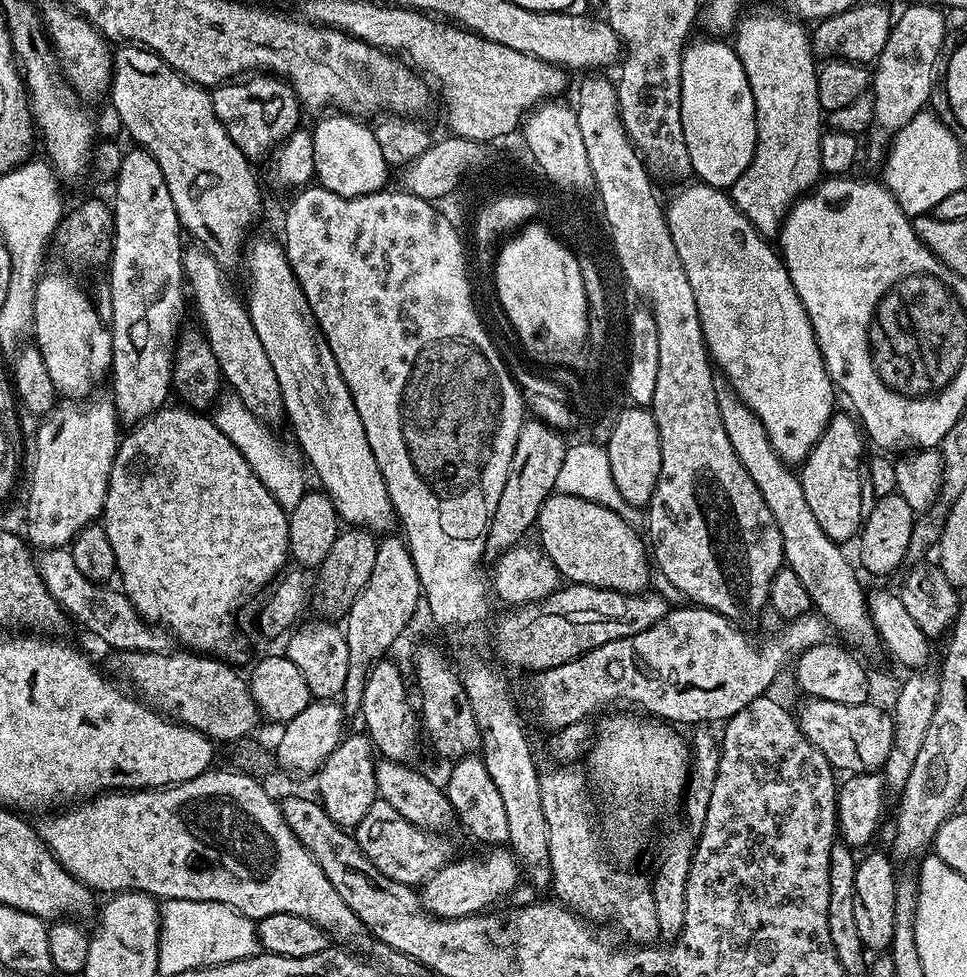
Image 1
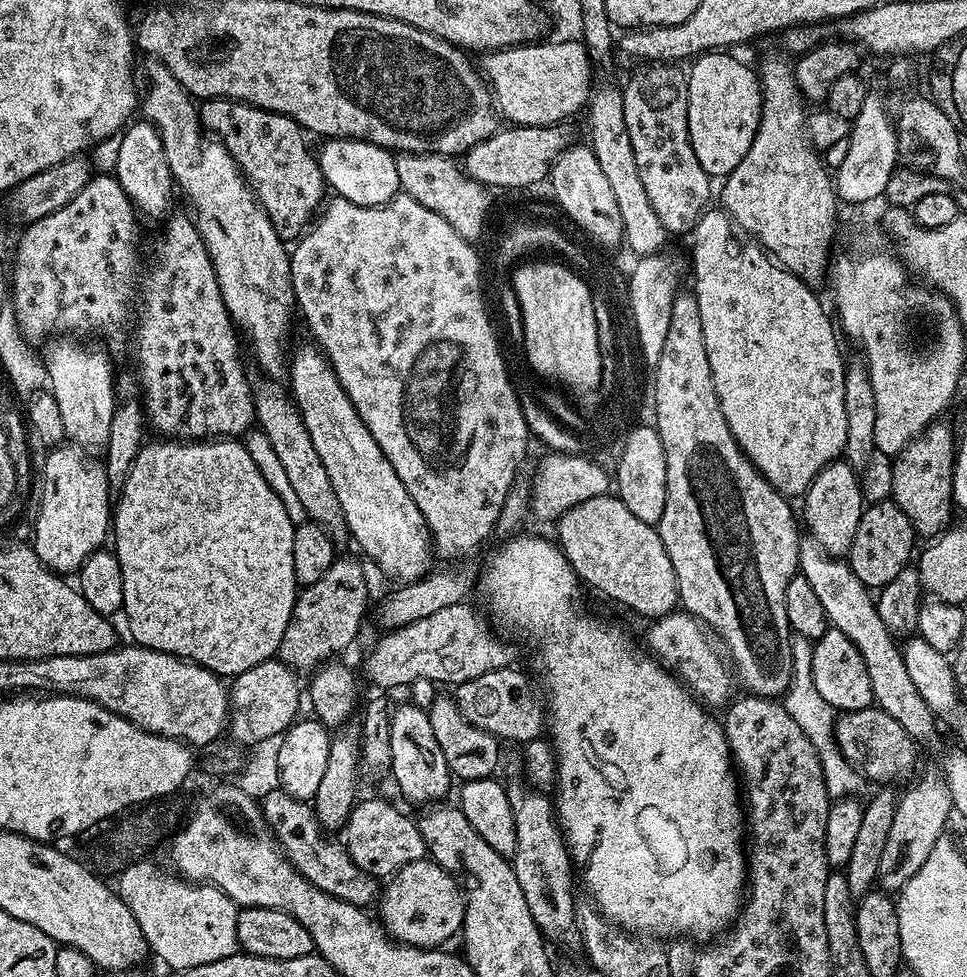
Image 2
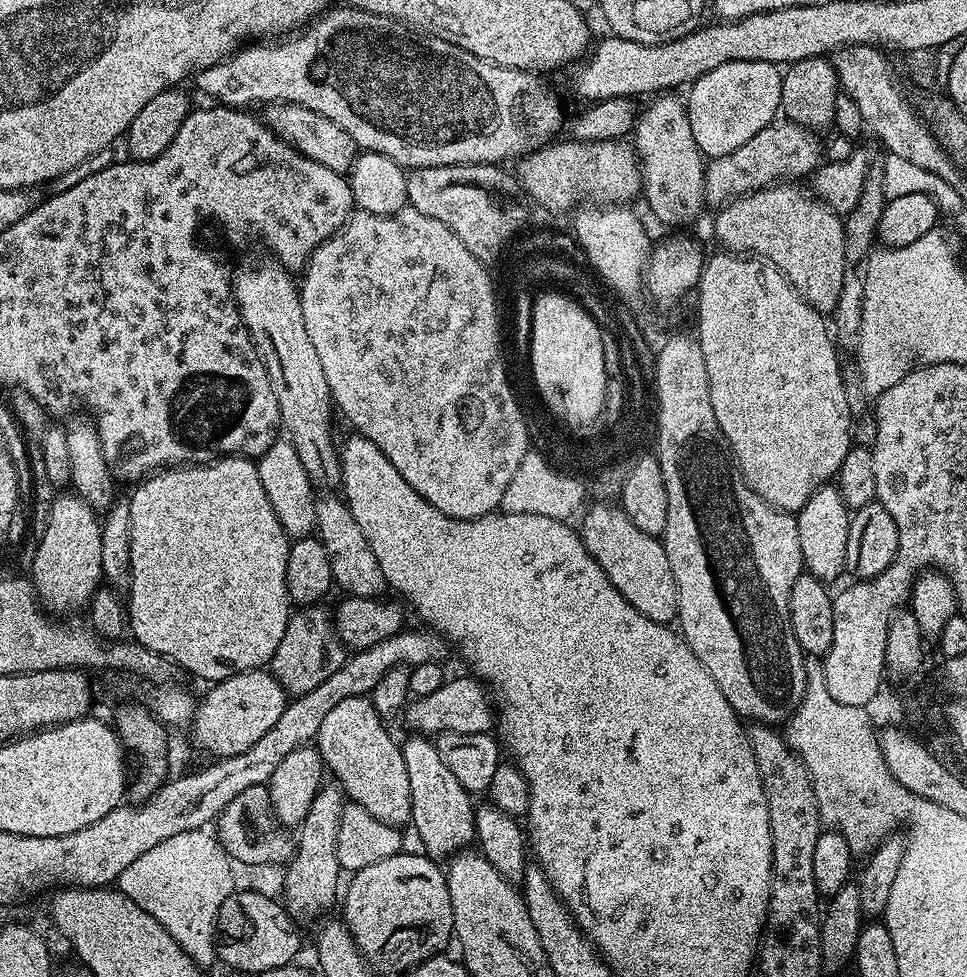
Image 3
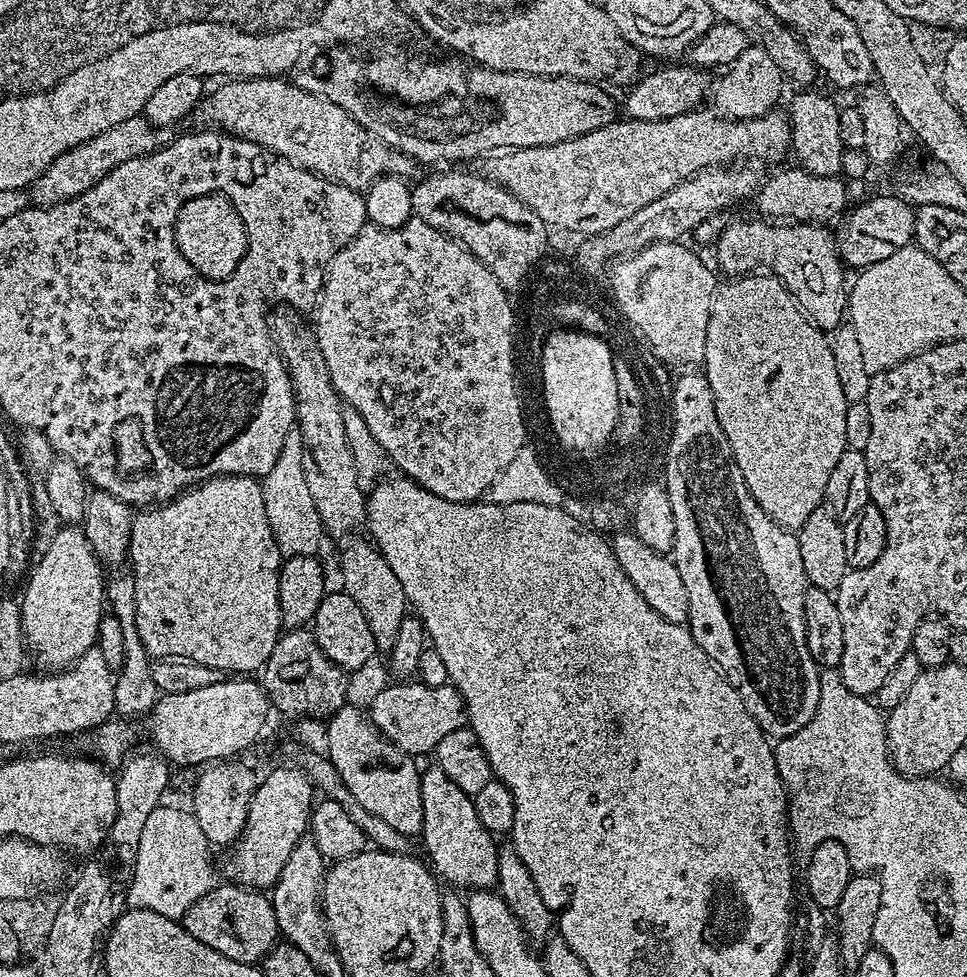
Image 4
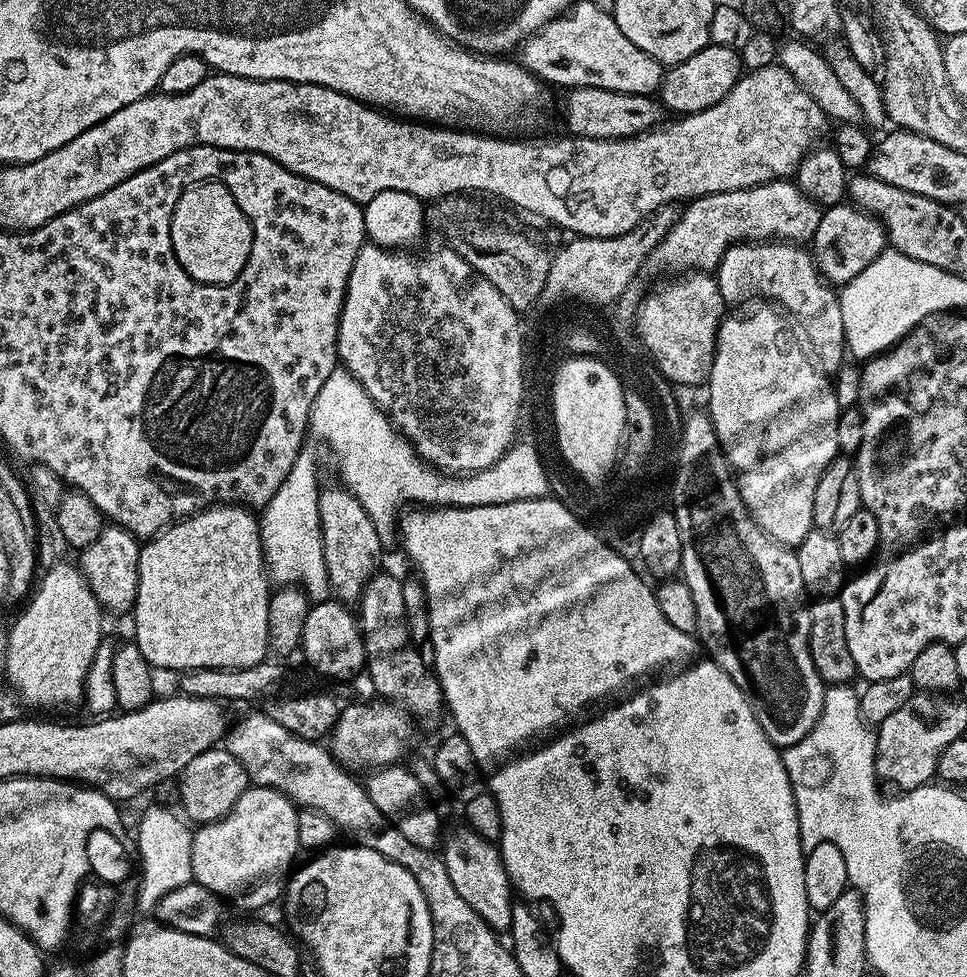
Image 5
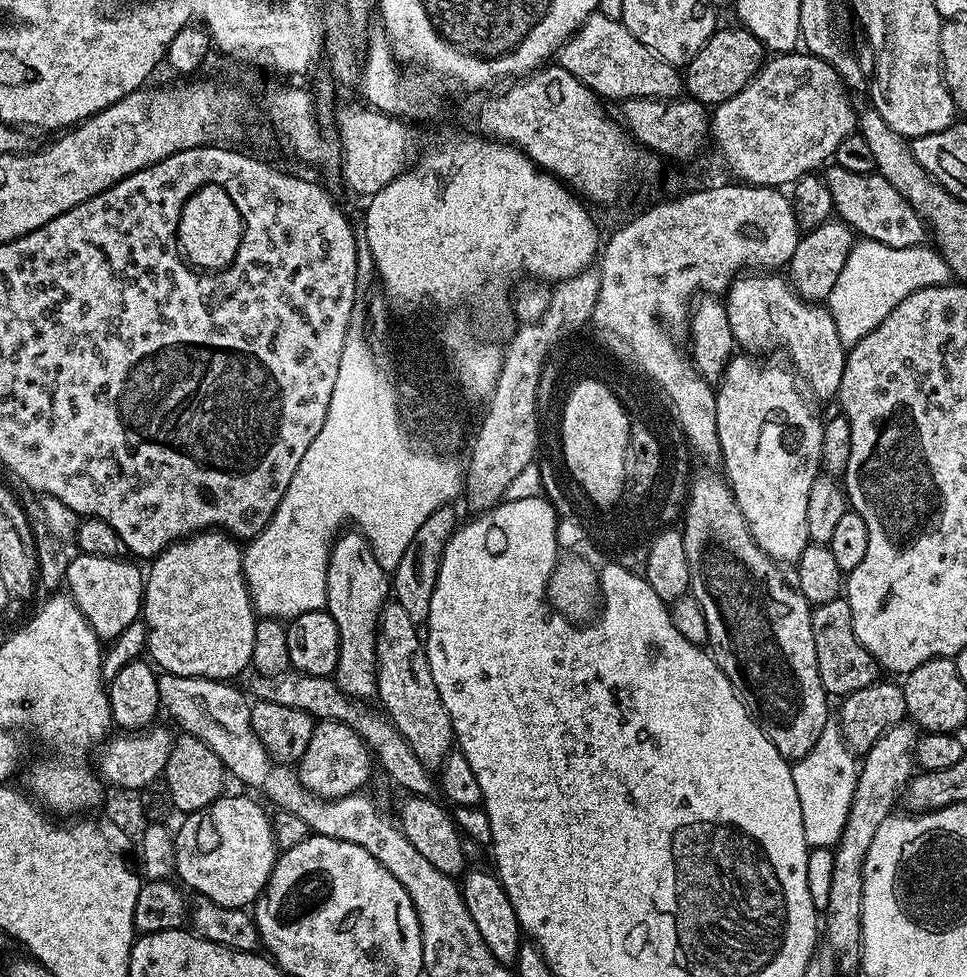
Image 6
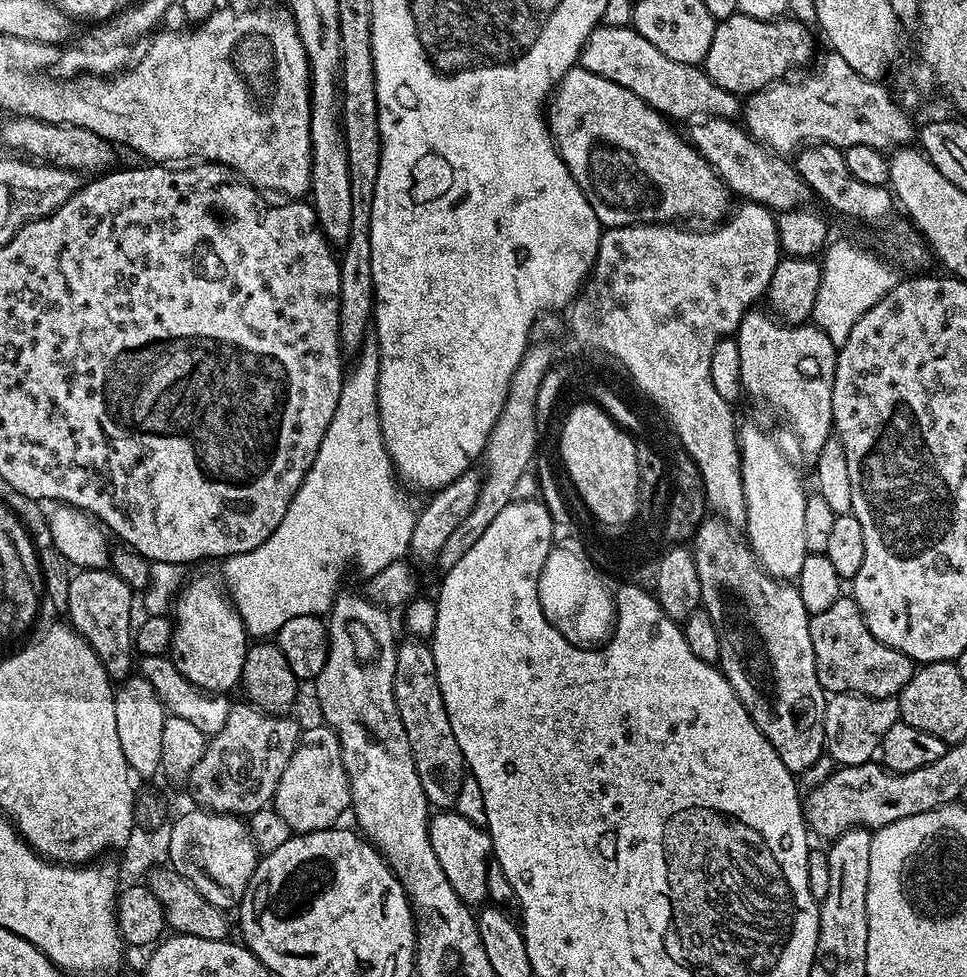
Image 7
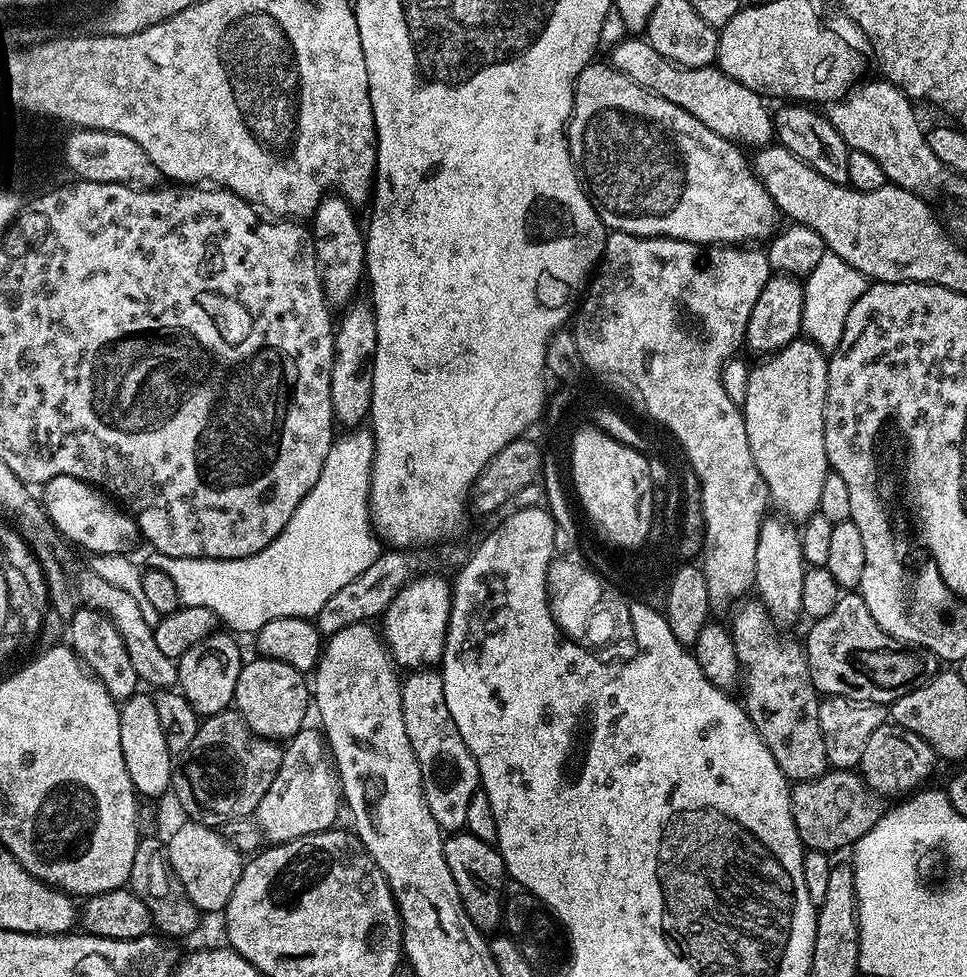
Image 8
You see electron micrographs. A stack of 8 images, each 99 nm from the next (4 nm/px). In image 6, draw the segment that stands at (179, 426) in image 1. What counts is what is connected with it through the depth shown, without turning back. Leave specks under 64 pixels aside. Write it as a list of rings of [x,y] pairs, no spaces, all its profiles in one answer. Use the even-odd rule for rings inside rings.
[[[205,530],[195,533],[185,539],[177,540],[166,551],[151,561],[152,569],[147,569],[144,581],[144,607],[142,609],[142,619],[148,628],[147,655],[151,663],[157,669],[164,672],[173,672],[179,676],[205,676],[208,680],[231,681],[232,676],[236,676],[245,667],[252,663],[254,654],[254,630],[258,619],[256,610],[252,606],[252,599],[248,593],[248,583],[244,577],[244,554],[241,545],[233,537],[223,530]]]

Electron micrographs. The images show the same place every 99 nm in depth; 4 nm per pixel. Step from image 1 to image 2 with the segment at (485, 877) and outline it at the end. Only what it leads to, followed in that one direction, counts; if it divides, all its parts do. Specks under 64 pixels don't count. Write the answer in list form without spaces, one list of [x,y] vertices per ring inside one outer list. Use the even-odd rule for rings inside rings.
[[[425,858],[418,862],[410,862],[402,866],[383,885],[378,896],[380,913],[378,919],[385,932],[392,937],[393,941],[410,944],[414,948],[426,948],[429,950],[439,949],[452,935],[459,933],[464,926],[464,894],[457,877],[451,872],[447,872],[441,864],[437,864],[431,858]]]

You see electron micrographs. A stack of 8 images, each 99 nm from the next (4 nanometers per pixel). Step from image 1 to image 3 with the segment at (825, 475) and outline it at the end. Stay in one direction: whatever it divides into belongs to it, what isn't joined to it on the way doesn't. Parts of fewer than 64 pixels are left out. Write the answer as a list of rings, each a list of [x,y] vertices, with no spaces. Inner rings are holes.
[[[829,482],[814,493],[795,513],[798,526],[798,546],[802,550],[804,568],[814,578],[833,582],[846,572],[846,534],[850,534],[850,509],[836,489],[835,483]]]

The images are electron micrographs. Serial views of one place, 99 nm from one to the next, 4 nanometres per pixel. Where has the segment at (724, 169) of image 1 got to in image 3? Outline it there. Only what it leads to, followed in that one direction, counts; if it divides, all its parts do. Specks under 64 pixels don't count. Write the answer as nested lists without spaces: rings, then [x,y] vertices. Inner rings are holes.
[[[726,62],[726,66],[702,74],[690,85],[686,95],[690,130],[694,130],[694,142],[705,157],[725,156],[738,150],[758,130],[777,119],[781,111],[781,75],[781,69],[770,62]]]

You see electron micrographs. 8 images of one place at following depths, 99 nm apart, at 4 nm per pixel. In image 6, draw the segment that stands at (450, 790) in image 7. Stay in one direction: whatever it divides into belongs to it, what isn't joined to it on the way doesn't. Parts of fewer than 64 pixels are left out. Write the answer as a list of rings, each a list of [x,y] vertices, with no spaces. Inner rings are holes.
[[[395,602],[385,603],[380,611],[380,625],[376,631],[376,696],[402,738],[410,742],[410,750],[418,754],[418,762],[427,768],[439,769],[454,748],[450,714],[446,714],[446,706],[442,706],[442,698],[438,698],[438,686],[434,686],[434,674],[430,674],[421,629],[410,618],[410,614],[406,614],[406,610]]]

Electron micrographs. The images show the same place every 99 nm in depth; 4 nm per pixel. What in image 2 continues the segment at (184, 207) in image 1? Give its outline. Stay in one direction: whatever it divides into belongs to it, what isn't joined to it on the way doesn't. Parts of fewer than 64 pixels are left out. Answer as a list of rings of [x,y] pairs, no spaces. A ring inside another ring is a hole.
[[[152,62],[148,68],[148,93],[142,96],[142,114],[145,121],[151,121],[161,136],[165,147],[166,161],[170,174],[178,185],[178,192],[184,195],[189,204],[196,229],[212,256],[214,274],[218,278],[218,290],[226,306],[232,323],[241,333],[248,335],[252,343],[252,352],[260,363],[261,373],[272,378],[280,378],[286,372],[286,352],[284,343],[288,340],[288,331],[292,328],[292,315],[297,315],[296,295],[292,289],[292,261],[285,241],[274,230],[266,210],[256,199],[256,193],[248,187],[248,181],[240,175],[236,159],[228,153],[222,141],[213,138],[200,122],[200,110],[197,101],[180,85],[178,78],[166,70],[159,62]]]

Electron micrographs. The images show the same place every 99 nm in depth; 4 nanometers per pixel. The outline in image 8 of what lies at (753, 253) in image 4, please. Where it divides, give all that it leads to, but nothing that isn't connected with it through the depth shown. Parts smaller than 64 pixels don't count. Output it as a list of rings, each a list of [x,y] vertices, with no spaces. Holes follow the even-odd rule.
[[[797,338],[778,352],[761,359],[757,368],[748,373],[746,398],[742,405],[746,422],[746,438],[750,442],[750,454],[754,454],[754,466],[768,487],[768,499],[781,508],[783,515],[792,522],[809,520],[817,512],[822,486],[830,473],[826,458],[824,437],[824,399],[828,385],[828,356],[808,340]]]

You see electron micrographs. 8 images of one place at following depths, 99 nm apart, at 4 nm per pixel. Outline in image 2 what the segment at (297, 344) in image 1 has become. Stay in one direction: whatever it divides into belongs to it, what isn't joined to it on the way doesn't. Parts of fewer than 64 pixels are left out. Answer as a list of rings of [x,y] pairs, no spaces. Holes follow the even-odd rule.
[[[308,344],[302,345],[300,352],[293,356],[291,353],[286,380],[310,434],[310,442],[314,442],[314,450],[318,450],[326,474],[330,474],[330,486],[334,486],[334,494],[338,494],[348,535],[353,541],[356,539],[357,546],[382,571],[397,576],[397,581],[421,579],[433,567],[432,534],[418,506],[414,506],[414,498],[410,498],[406,486],[402,486],[402,478],[394,474],[394,466],[390,466],[386,454],[382,454],[378,442],[374,442],[374,434],[366,430],[366,422],[362,422],[346,390],[342,390],[328,359],[319,347]]]

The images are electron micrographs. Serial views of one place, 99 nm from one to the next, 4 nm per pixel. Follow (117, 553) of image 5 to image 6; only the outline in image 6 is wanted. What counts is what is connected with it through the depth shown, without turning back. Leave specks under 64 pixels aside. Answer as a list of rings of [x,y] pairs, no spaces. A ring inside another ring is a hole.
[[[76,554],[67,561],[64,581],[67,595],[82,610],[86,622],[102,642],[111,642],[130,626],[130,622],[141,619],[144,607],[145,573],[128,558],[118,556],[86,556]]]

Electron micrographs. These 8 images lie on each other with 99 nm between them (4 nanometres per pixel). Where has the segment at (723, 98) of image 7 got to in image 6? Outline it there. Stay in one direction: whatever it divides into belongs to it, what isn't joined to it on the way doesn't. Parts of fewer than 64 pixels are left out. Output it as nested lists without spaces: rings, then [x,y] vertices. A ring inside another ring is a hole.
[[[599,14],[586,18],[586,22],[566,43],[560,45],[559,67],[565,68],[601,98],[609,96],[613,102],[634,98],[675,100],[682,92],[682,72],[677,65],[666,62],[649,50],[619,20]]]

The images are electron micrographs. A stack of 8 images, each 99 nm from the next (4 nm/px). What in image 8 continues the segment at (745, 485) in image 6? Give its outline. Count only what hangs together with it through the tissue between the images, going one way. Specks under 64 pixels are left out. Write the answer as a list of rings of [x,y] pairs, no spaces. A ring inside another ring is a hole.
[[[765,519],[764,524],[760,527],[754,592],[777,625],[785,626],[784,624],[790,623],[795,616],[801,615],[802,578],[806,565],[800,545],[799,531],[787,519],[779,519]]]

